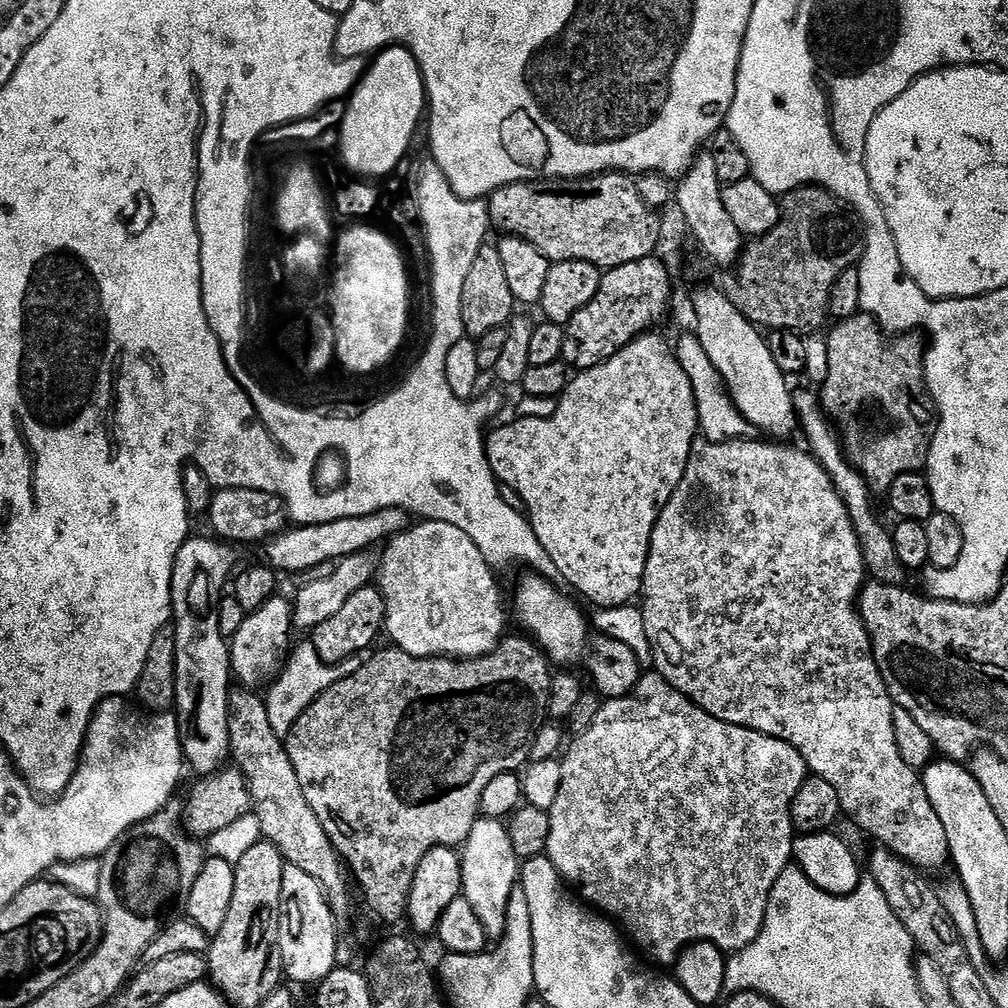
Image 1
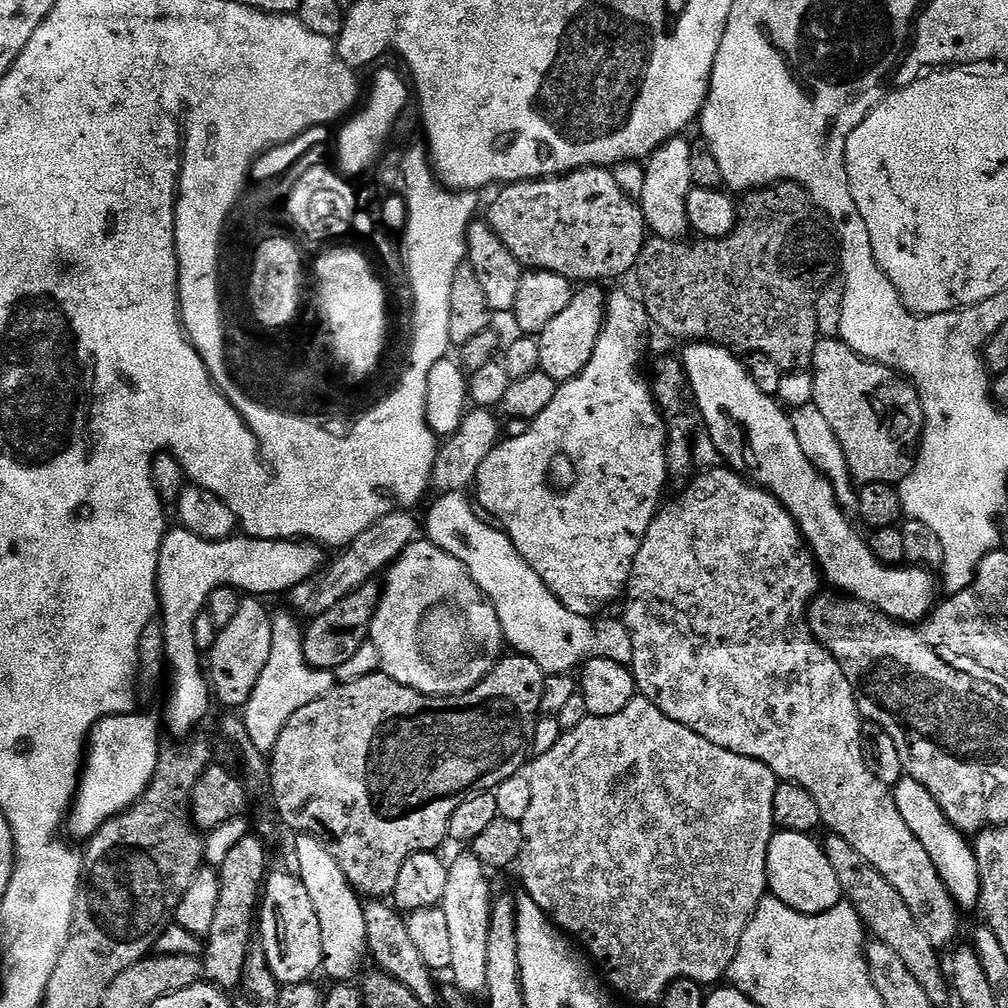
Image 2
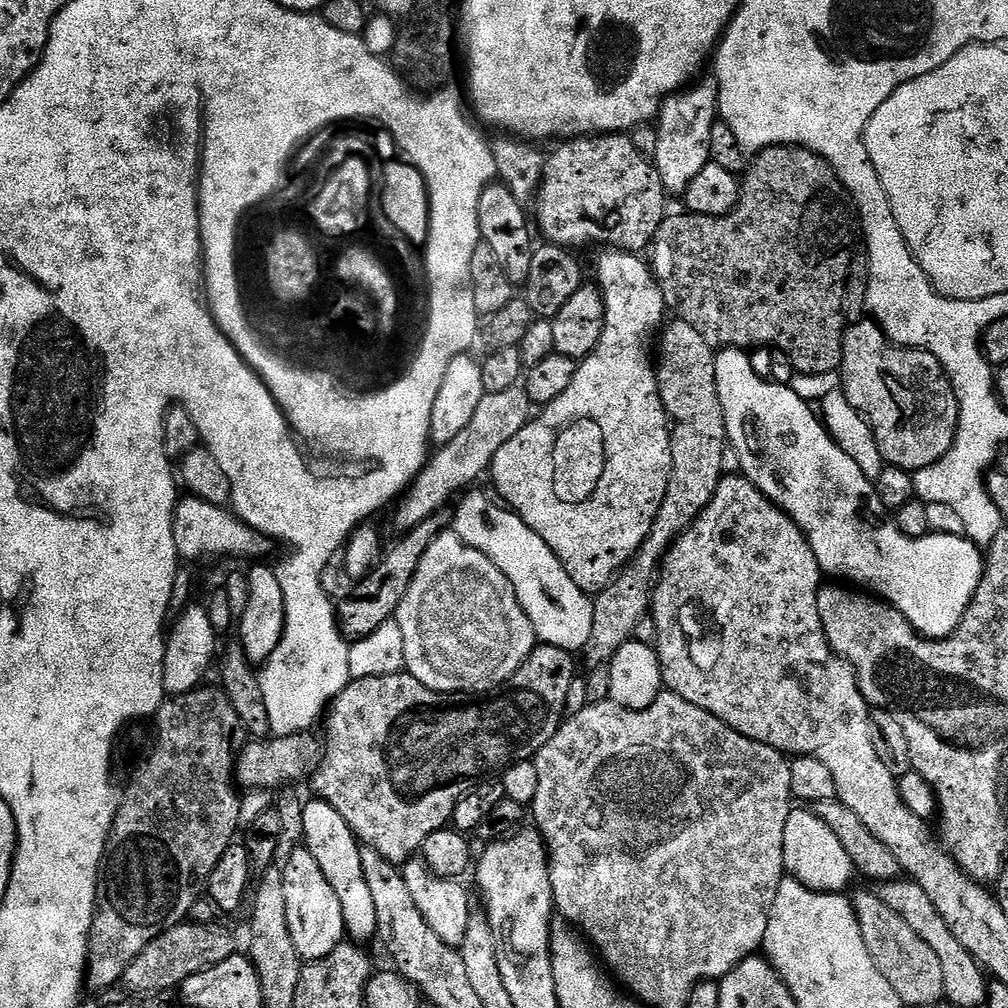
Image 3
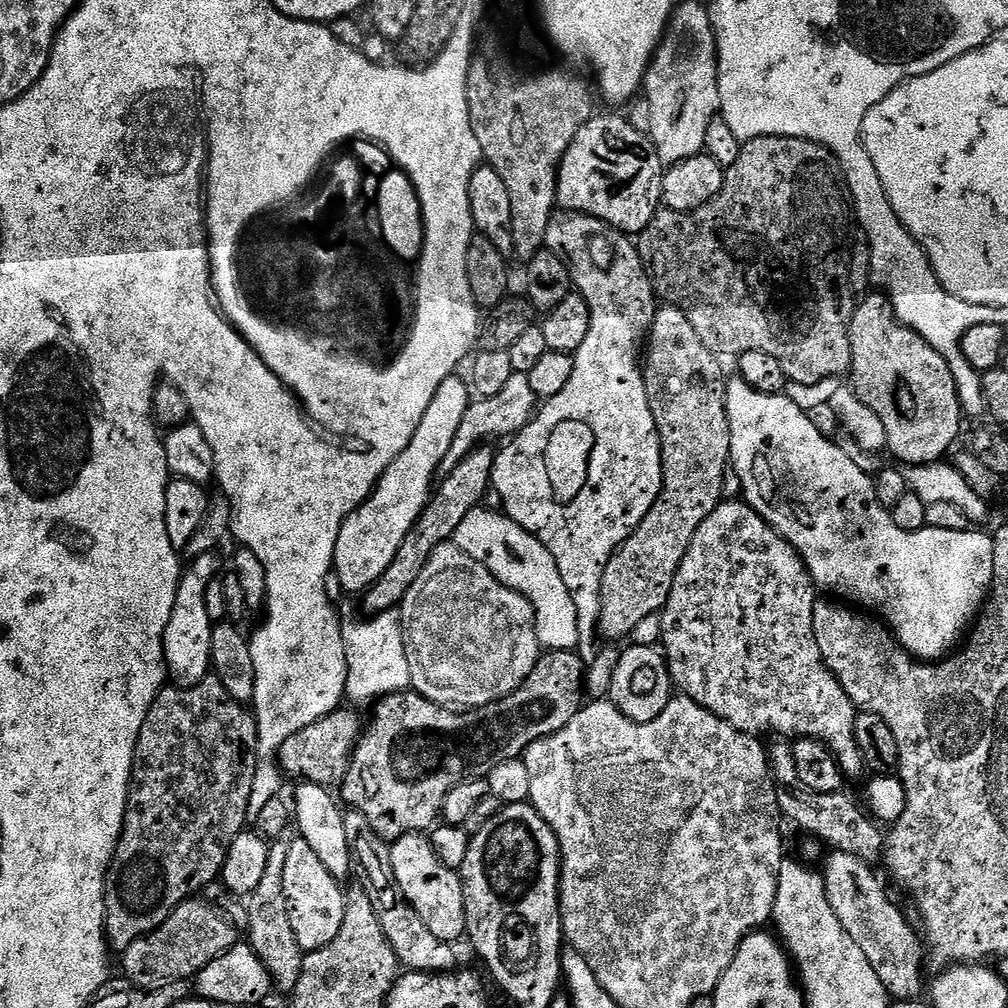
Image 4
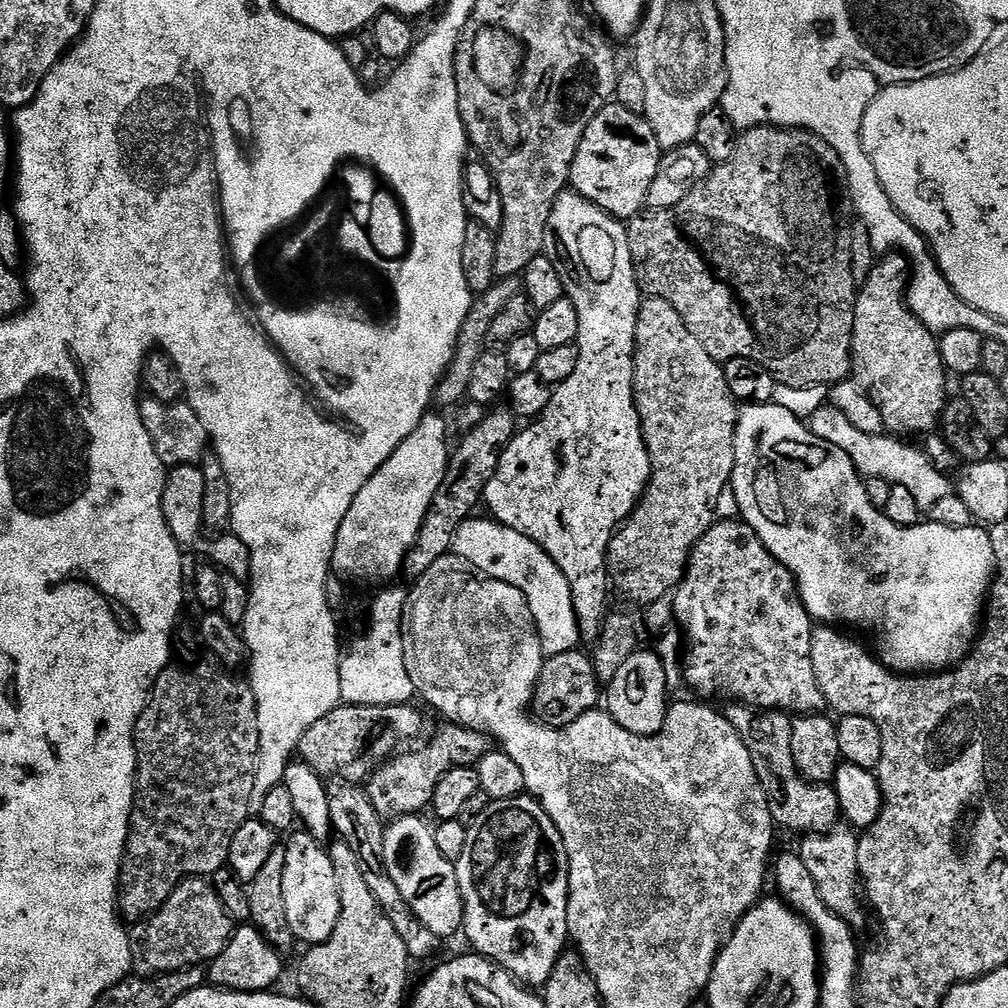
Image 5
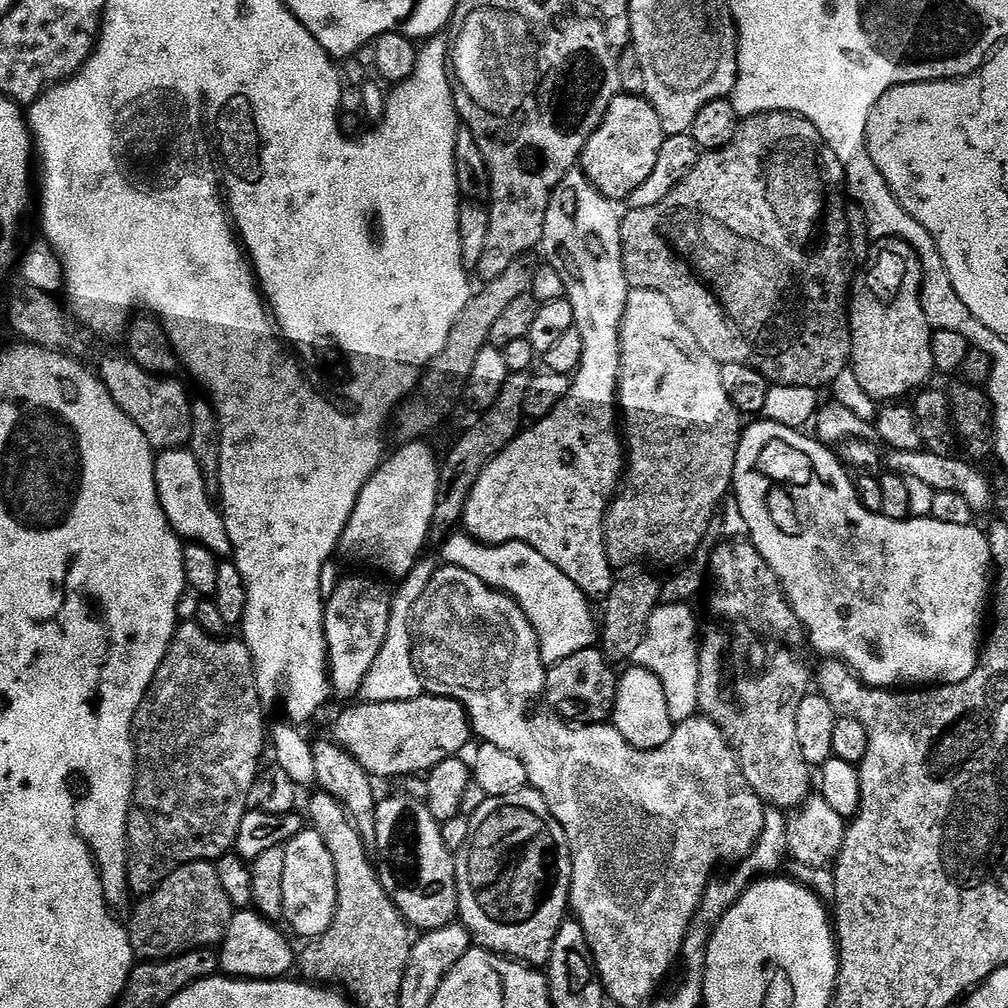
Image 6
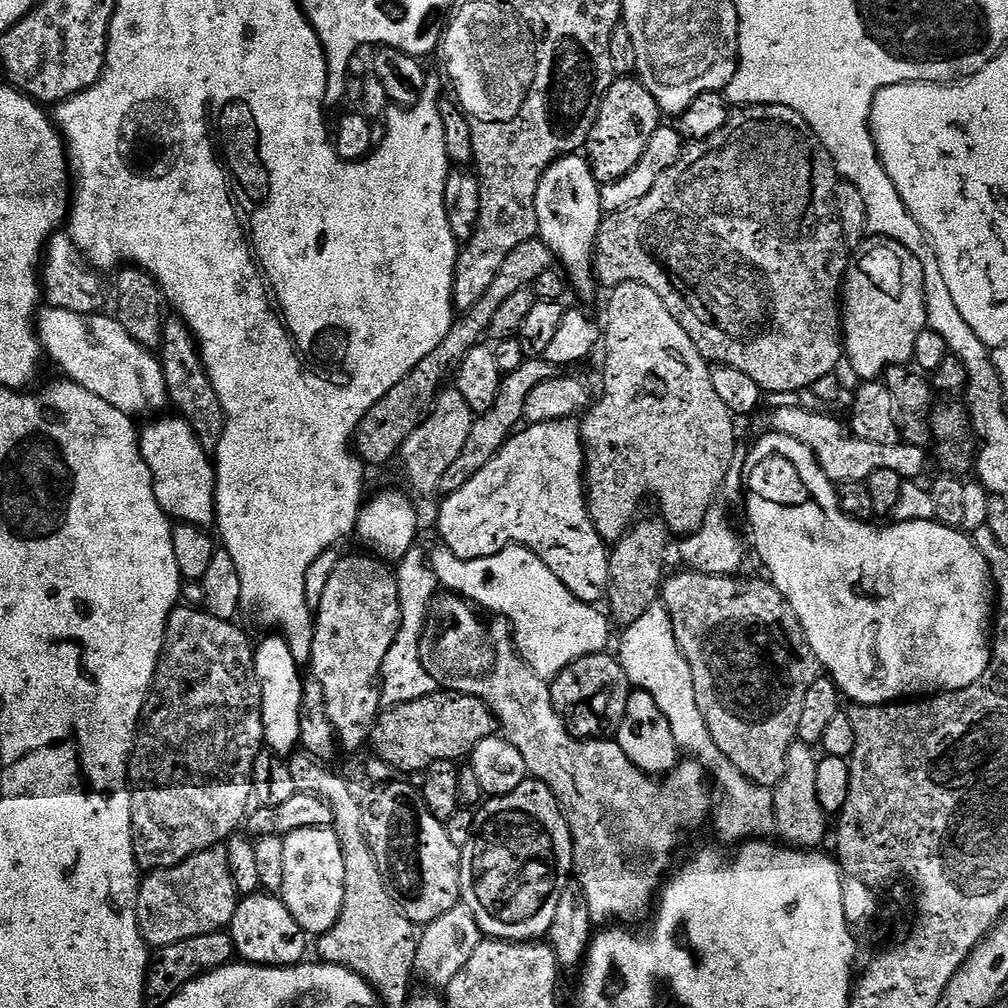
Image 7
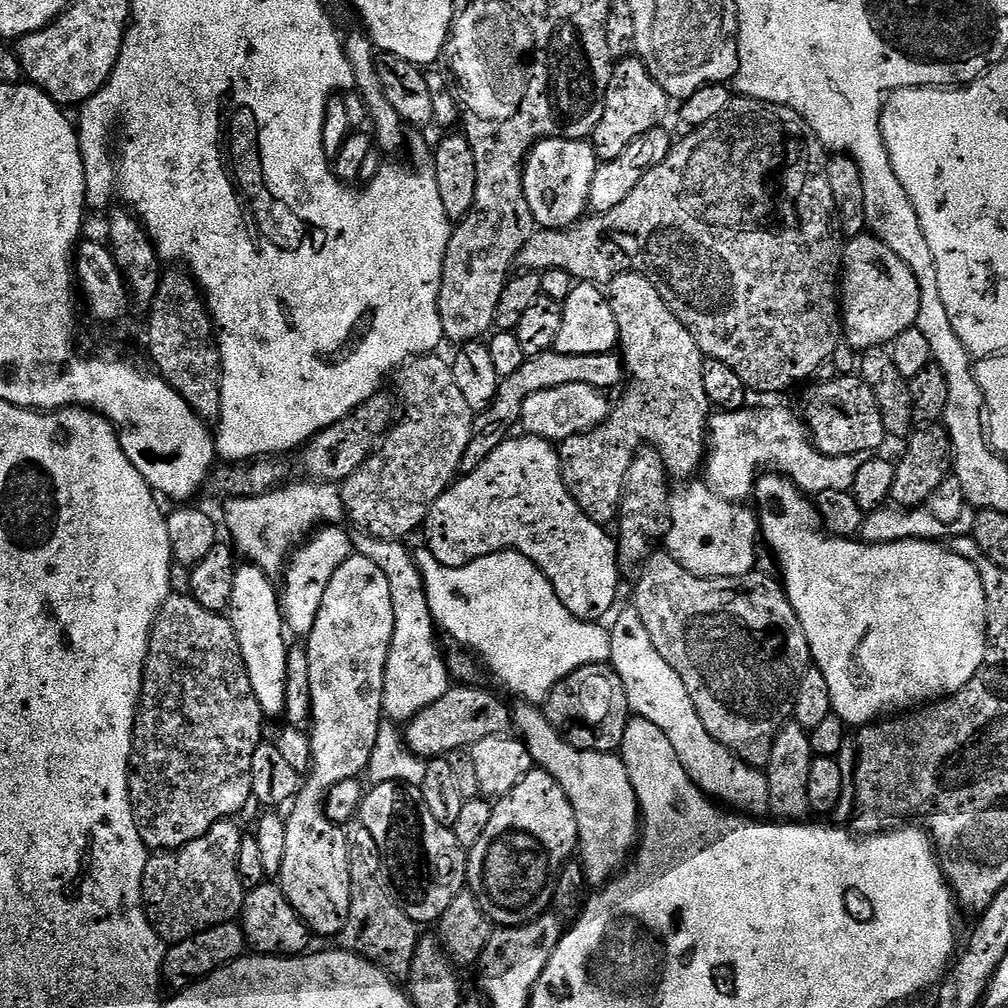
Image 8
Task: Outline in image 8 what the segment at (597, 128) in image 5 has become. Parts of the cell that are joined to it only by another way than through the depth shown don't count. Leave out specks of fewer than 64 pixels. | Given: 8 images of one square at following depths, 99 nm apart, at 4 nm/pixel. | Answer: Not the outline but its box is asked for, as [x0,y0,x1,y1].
[590,58,670,162]

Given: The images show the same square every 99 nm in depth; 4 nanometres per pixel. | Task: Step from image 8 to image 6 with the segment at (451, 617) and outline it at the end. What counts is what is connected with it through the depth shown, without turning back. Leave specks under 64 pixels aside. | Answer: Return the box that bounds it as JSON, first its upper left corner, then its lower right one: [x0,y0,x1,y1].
[444,534,598,666]

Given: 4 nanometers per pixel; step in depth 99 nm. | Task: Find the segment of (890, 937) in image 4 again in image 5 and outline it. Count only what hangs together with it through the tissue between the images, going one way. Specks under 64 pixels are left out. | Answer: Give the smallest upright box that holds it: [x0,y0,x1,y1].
[798,826,865,930]

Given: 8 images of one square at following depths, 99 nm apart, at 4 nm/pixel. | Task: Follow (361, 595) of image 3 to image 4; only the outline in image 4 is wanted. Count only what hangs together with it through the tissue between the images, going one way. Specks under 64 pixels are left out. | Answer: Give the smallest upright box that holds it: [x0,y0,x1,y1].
[363,446,497,616]

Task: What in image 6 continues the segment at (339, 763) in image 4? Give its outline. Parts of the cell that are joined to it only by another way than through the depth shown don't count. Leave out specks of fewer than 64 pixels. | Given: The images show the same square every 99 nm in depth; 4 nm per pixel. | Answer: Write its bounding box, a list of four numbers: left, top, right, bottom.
[331,695,474,780]

